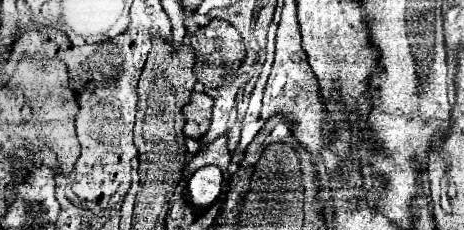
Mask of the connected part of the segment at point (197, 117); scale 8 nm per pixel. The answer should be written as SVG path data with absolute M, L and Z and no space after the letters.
M191 93L191 101L185 105L183 115L187 117L183 133L191 139L201 139L205 131L209 129L209 119L211 119L211 107L213 99L207 93Z

